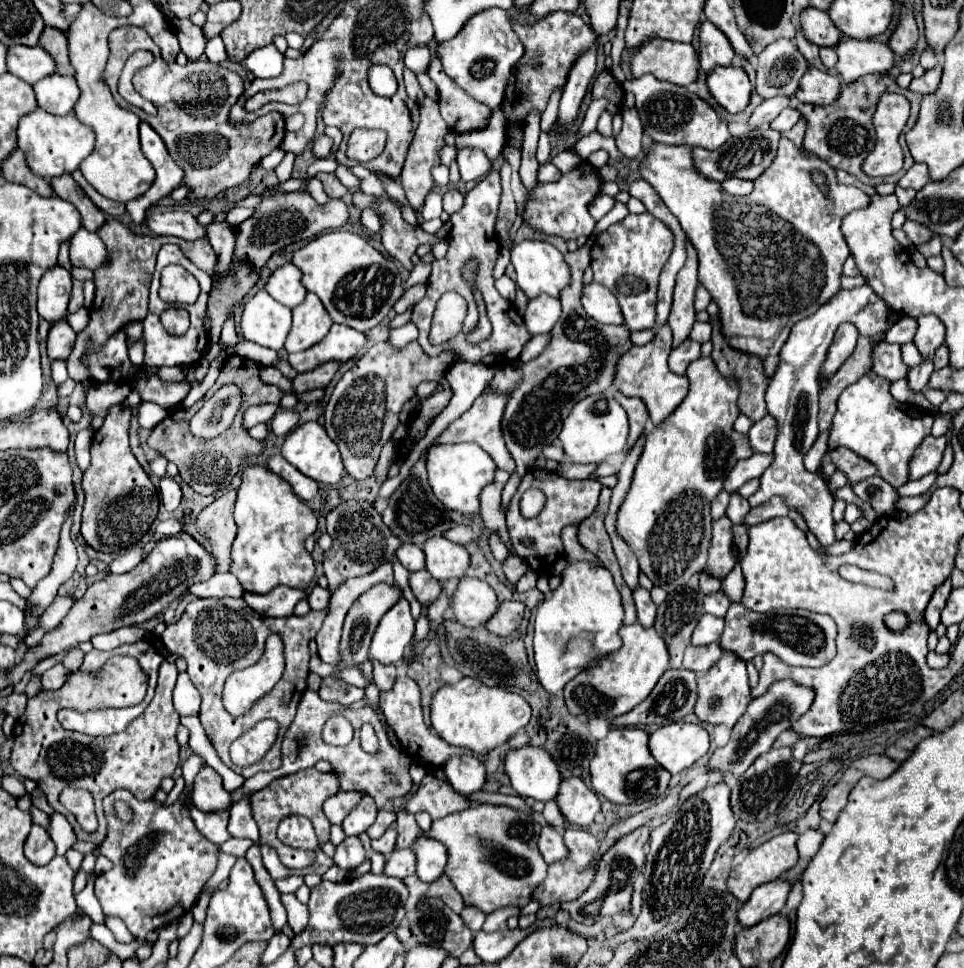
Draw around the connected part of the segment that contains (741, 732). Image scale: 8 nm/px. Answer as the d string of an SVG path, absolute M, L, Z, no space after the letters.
M793 680L773 682L769 686L769 692L765 692L763 696L753 698L749 702L747 712L733 726L731 740L727 742L725 748L715 750L715 754L713 754L711 762L709 762L709 768L711 770L721 770L725 774L735 774L735 776L743 774L757 756L761 756L761 754L771 750L773 742L777 740L777 736L781 732L791 728L791 724L797 722L809 710L809 706L813 704L813 698L815 698L813 688L801 686L801 684L793 682Z

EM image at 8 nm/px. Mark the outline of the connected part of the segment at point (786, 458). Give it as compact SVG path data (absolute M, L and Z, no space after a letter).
M871 286L841 290L829 304L823 304L815 314L799 320L785 346L779 352L779 364L775 368L775 374L771 376L769 388L767 388L767 410L777 420L777 438L773 448L773 462L759 478L759 488L755 494L751 494L747 500L749 504L763 504L771 496L781 494L785 496L787 504L793 510L801 510L809 530L817 536L817 540L823 546L831 546L835 542L835 520L831 516L833 508L833 496L829 494L827 482L819 474L811 474L803 466L803 458L813 446L819 428L817 428L817 412L819 412L819 372L825 362L827 350L831 346L833 334L839 324L851 322L859 328L861 336L877 336L881 332L887 332L891 324L895 322L893 312L887 308L887 304L873 292Z

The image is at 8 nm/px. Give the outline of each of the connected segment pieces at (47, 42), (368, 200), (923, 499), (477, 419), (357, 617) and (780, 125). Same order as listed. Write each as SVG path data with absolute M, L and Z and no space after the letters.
M45 28L41 34L41 46L53 56L57 62L57 72L65 76L75 76L75 70L69 62L69 50L67 50L67 38L63 32L57 32L55 28Z
M363 192L353 194L353 202L359 210L373 206L379 210L383 228L381 228L381 242L385 250L403 264L405 270L413 270L413 254L419 244L437 244L439 240L433 234L427 234L421 230L421 226L411 226L403 220L399 208L391 204L387 198L375 198Z
M925 492L923 496L915 496L915 498L901 498L895 502L895 508L899 512L907 512L907 514L915 514L919 512L927 502L929 502L929 494L931 492Z
M483 392L475 402L473 406L457 420L453 420L441 436L437 436L433 440L433 444L445 444L445 442L475 442L479 444L489 456L493 456L493 460L497 462L497 466L501 470L507 470L509 474L515 472L515 462L513 458L509 456L509 450L505 448L505 442L501 440L501 410L505 408L505 396L497 396L497 392Z
M379 582L373 588L369 588L367 592L363 592L353 602L353 606L349 608L347 618L345 618L345 626L343 626L343 638L341 638L341 656L343 656L343 662L337 664L337 668L351 668L355 664L361 664L361 660L367 660L367 652L369 652L369 646L371 646L371 638L375 634L375 628L377 628L381 616L399 598L401 598L401 588L399 586L393 586L393 584L387 584L387 582Z
M789 106L789 108L785 108L785 110L771 122L771 128L777 130L779 134L783 134L783 132L791 130L797 122L799 122L799 112L797 112L793 106Z

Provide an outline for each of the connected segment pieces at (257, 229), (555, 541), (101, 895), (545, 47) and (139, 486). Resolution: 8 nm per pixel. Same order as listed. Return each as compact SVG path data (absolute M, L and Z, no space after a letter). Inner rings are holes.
M269 190L263 192L261 206L255 208L255 214L245 220L237 228L237 248L235 258L247 258L255 268L263 268L269 256L287 244L313 238L327 230L341 228L349 218L347 204L343 200L329 200L327 204L319 206L313 198L307 196L307 192L291 192L291 194L269 194Z
M531 468L523 478L521 484L517 488L517 492L513 494L509 508L507 508L507 530L509 530L509 540L511 540L511 548L517 552L519 558L523 558L531 570L535 570L537 574L549 572L553 568L553 564L557 562L557 558L561 558L565 554L563 550L563 542L561 542L561 530L565 526L571 524L579 524L583 522L587 516L593 514L597 500L599 500L599 492L601 492L601 484L595 478L587 478L587 480L569 480L559 476L557 472L547 472L547 470L537 470ZM527 488L539 488L545 492L547 496L547 506L543 508L543 512L531 520L525 520L519 514L519 498Z
M191 754L183 762L183 802L177 800L171 806L163 806L155 800L137 800L123 788L105 796L103 810L107 818L107 836L99 850L101 856L107 856L113 862L113 870L97 876L97 898L103 912L121 918L135 938L145 938L147 932L161 928L167 920L173 922L181 918L181 914L189 912L197 902L201 888L217 868L219 846L203 838L189 816L191 786L203 766L205 760L199 754ZM115 800L123 800L133 808L133 824L125 826L117 822L113 814Z
M557 11L545 16L545 18L535 22L535 24L517 24L513 22L513 30L519 36L519 40L525 46L525 54L519 58L519 62L512 68L511 76L505 86L505 98L501 104L503 116L507 120L507 146L503 146L503 158L511 164L513 168L513 194L515 202L519 206L519 218L515 219L509 231L510 240L514 241L517 230L523 223L522 214L525 206L525 196L529 196L529 190L523 186L517 170L519 170L519 160L521 160L521 142L523 142L523 124L525 118L529 116L531 110L543 112L551 92L557 88L563 88L569 76L569 70L573 68L575 60L585 54L597 40L593 30L577 16L577 14L567 14L567 12Z
M123 402L111 406L105 416L103 428L95 432L91 442L91 464L83 474L85 504L81 534L85 542L97 552L115 554L121 548L137 544L149 532L157 516L157 490L129 448L131 416L133 410Z

